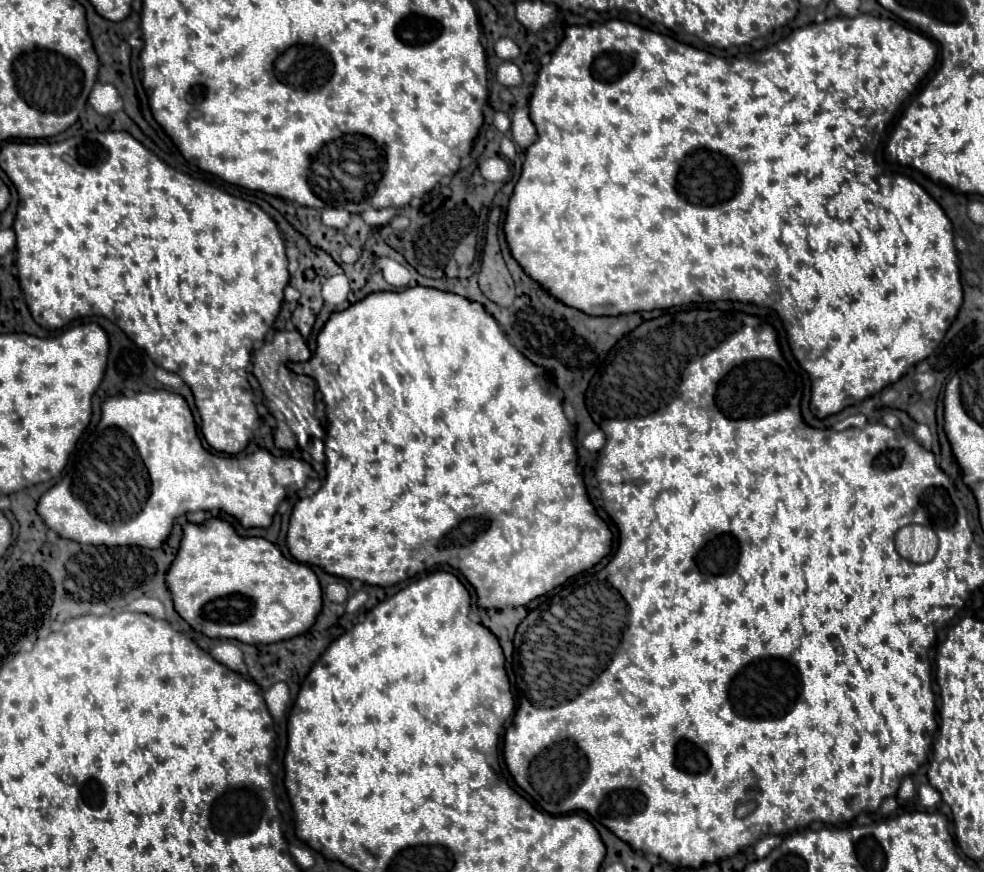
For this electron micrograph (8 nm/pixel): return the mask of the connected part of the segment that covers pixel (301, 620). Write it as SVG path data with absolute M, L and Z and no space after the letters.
M212 518L212 520L206 520L202 524L190 524L190 522L184 524L184 536L182 536L182 542L180 542L180 550L176 554L176 562L172 564L172 574L168 574L168 588L172 590L176 612L194 630L198 630L198 632L202 632L202 634L206 634L210 638L234 638L234 640L246 642L246 644L272 644L272 642L280 642L280 640L288 640L288 638L294 638L298 634L304 634L306 630L312 628L312 624L316 622L316 616L322 610L322 588L320 588L320 582L318 582L316 572L310 566L286 558L266 538L258 538L258 536L244 538L244 536L240 536L238 530L236 530L236 526L232 522L228 522L228 520L222 520L222 518Z

